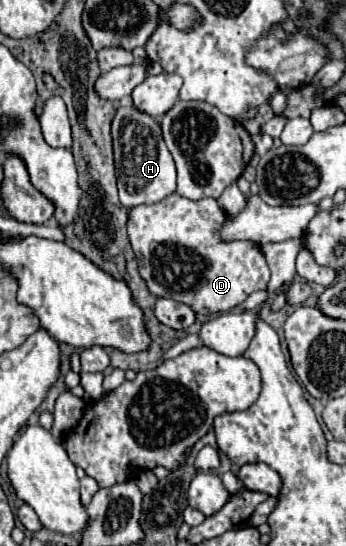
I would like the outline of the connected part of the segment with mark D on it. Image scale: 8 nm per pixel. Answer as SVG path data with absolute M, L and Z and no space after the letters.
M171 193L153 205L139 205L129 211L129 223L127 223L129 241L137 255L141 277L145 279L153 295L185 303L195 313L217 315L237 307L253 291L267 287L269 267L265 263L261 249L255 243L241 243L241 241L221 243L221 239L217 239L217 227L221 225L221 219L225 219L225 213L219 209L215 199L189 201L177 193Z

